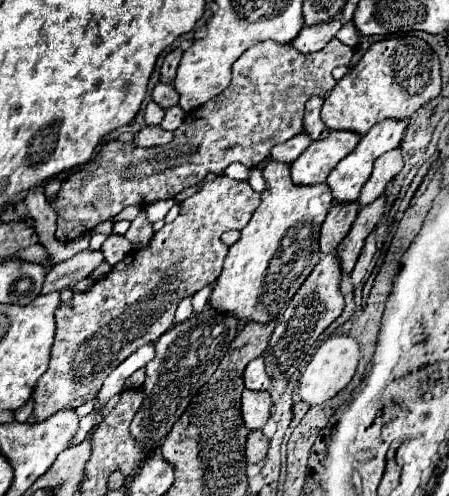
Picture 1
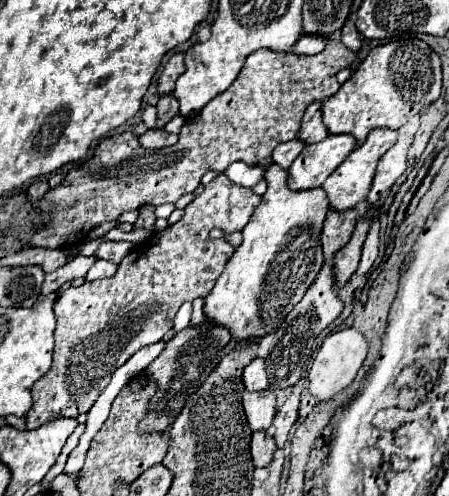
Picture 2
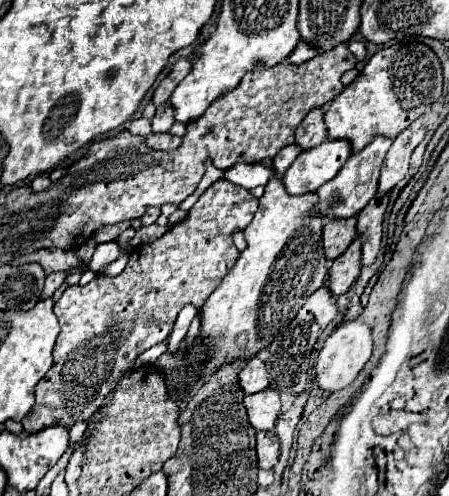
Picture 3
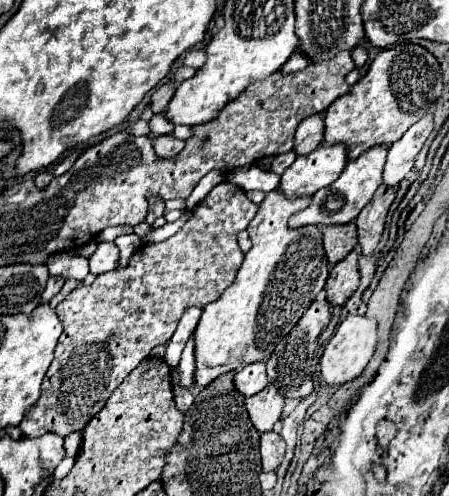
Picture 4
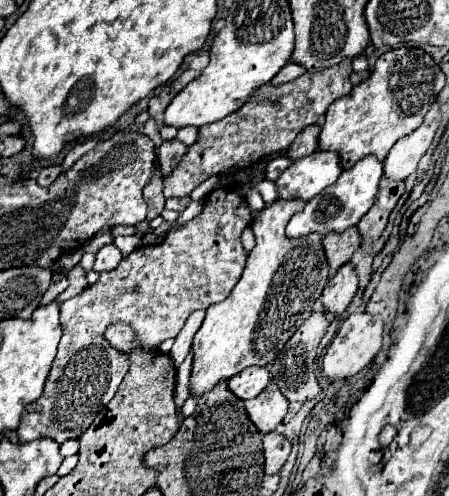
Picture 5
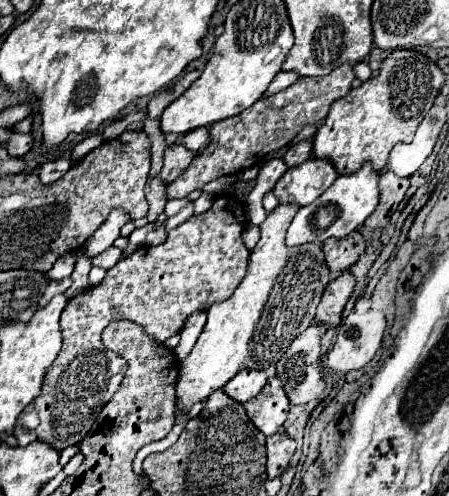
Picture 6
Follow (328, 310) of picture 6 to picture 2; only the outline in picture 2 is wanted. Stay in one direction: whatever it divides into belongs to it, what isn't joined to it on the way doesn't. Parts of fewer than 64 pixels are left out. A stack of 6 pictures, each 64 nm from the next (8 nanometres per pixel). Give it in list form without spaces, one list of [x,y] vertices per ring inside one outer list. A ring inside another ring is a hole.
[[[360,218],[350,242],[334,256],[332,270],[334,270],[334,282],[338,288],[342,288],[350,280],[350,276],[358,270],[360,252],[362,252],[362,244],[366,240],[366,232],[368,232],[368,220]]]

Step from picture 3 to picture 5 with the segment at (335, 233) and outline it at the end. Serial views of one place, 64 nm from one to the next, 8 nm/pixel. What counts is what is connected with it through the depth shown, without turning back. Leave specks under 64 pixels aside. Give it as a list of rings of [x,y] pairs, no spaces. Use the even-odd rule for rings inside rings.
[[[350,228],[348,232],[342,232],[342,234],[332,234],[330,232],[324,238],[322,244],[324,244],[324,254],[326,254],[326,260],[328,260],[330,268],[338,270],[360,248],[362,236],[360,236],[360,232],[356,228]]]

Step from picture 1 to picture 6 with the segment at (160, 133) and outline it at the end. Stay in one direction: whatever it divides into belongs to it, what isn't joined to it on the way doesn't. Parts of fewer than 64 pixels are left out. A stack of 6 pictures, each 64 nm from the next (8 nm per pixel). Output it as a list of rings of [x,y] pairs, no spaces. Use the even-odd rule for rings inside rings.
[[[182,144],[166,148],[166,152],[164,152],[164,168],[160,172],[160,180],[168,186],[180,174],[186,172],[186,168],[190,166],[192,160],[194,160],[194,154],[190,150],[186,150]]]

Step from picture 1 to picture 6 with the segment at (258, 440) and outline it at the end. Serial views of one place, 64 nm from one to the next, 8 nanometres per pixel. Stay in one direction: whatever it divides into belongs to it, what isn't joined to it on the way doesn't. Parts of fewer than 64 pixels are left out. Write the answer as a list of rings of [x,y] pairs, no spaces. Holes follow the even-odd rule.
[[[276,432],[274,436],[268,436],[266,450],[268,450],[268,478],[276,478],[288,468],[296,452],[296,442],[286,432]]]

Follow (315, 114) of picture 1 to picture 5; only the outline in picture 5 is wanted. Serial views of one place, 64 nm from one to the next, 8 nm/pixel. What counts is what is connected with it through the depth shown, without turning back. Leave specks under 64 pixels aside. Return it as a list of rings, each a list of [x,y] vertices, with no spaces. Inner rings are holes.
[[[318,126],[304,128],[304,132],[300,132],[298,138],[292,142],[292,146],[288,148],[286,156],[294,162],[294,160],[300,160],[300,158],[310,156],[312,152],[316,152],[316,148],[318,148],[318,134],[320,134]]]

